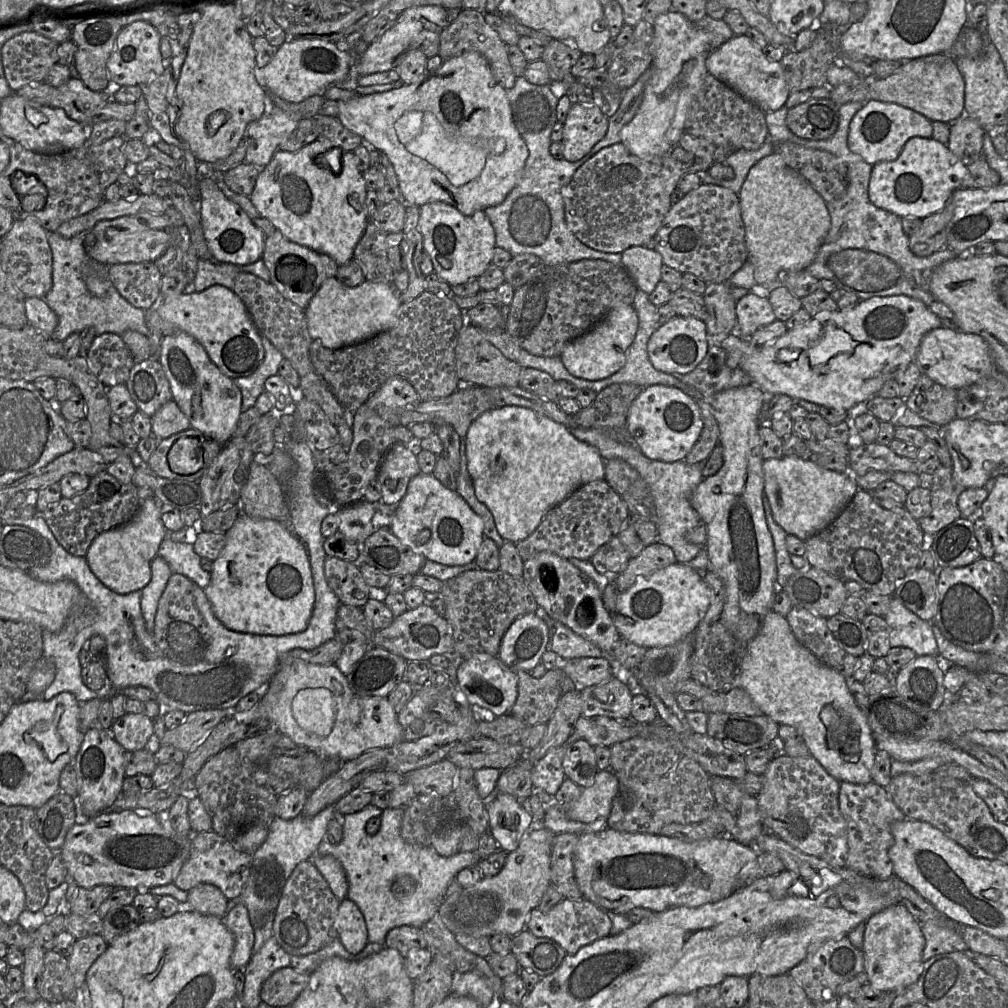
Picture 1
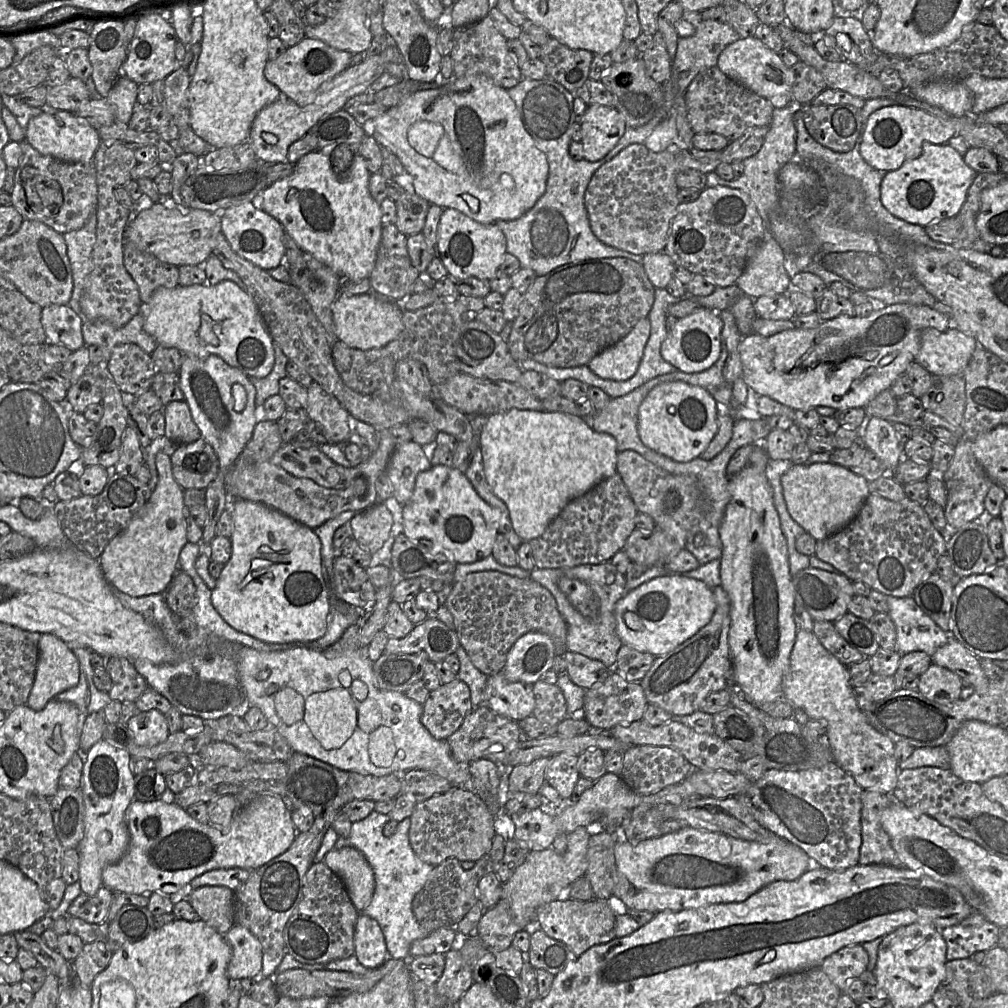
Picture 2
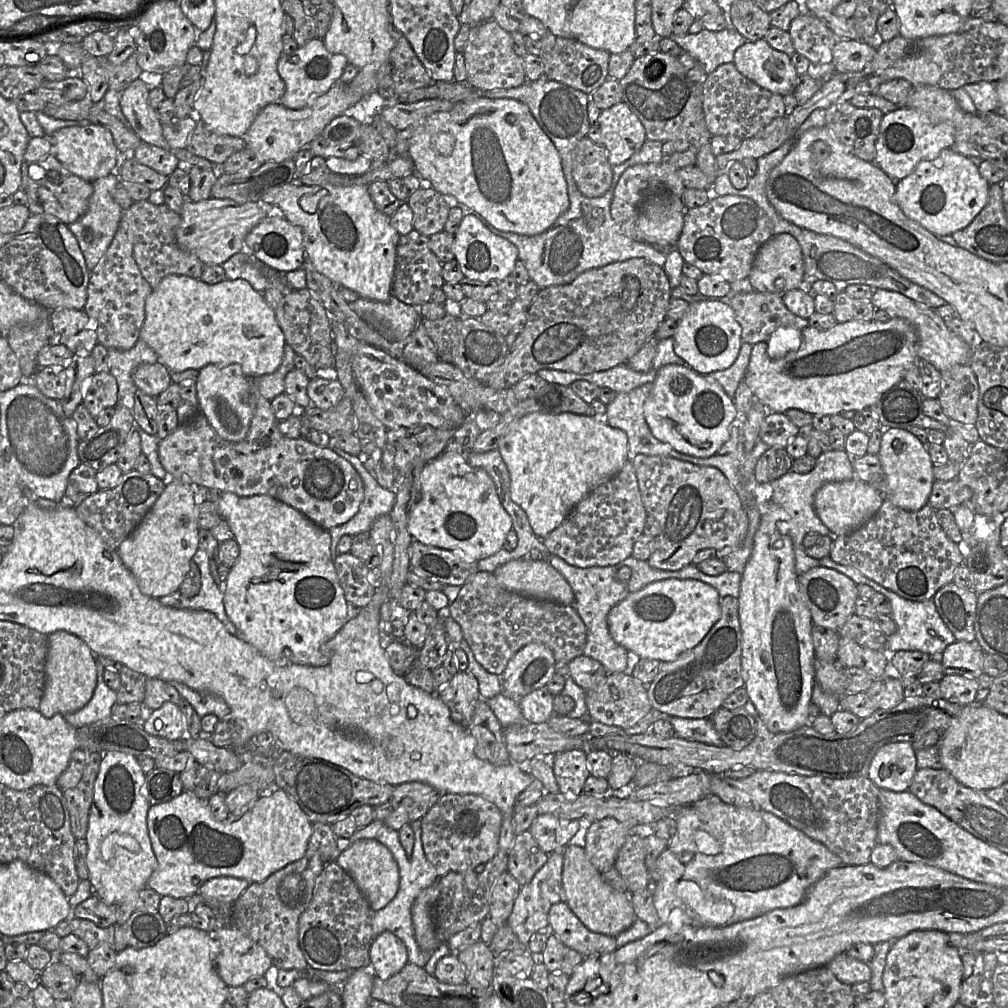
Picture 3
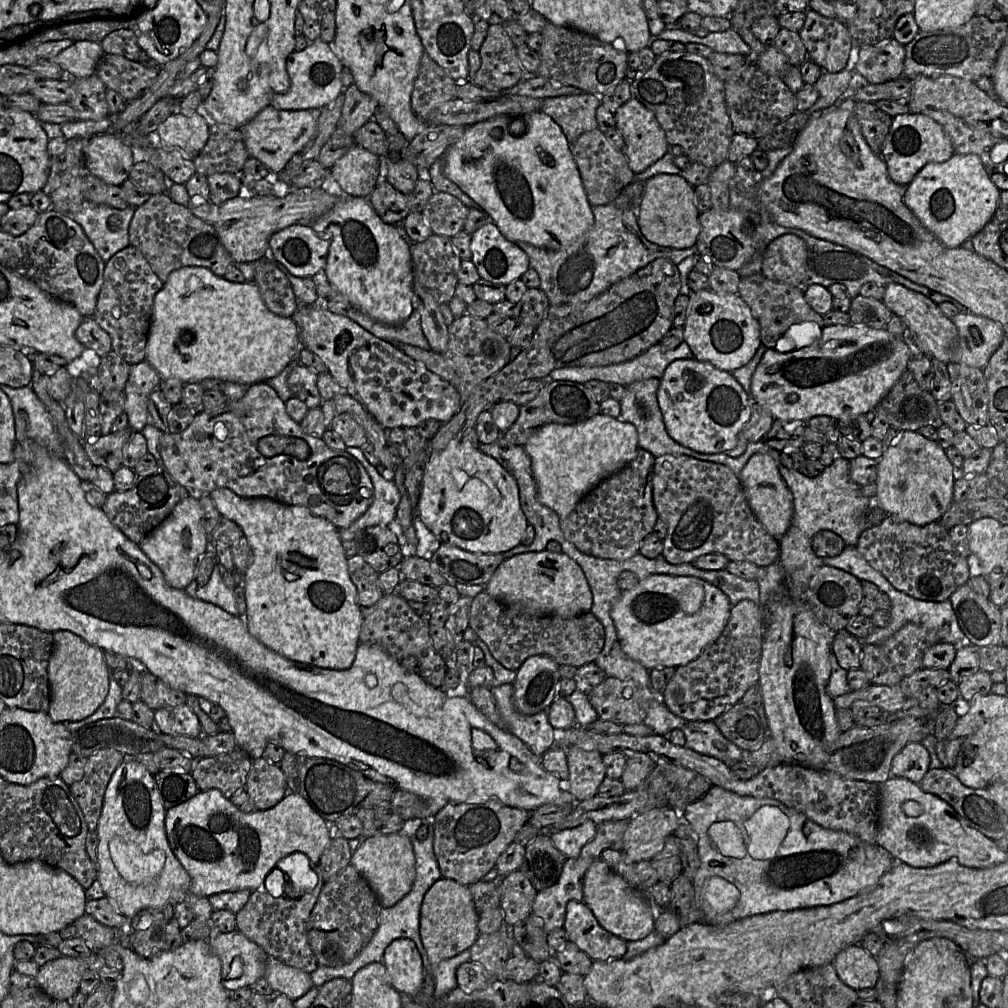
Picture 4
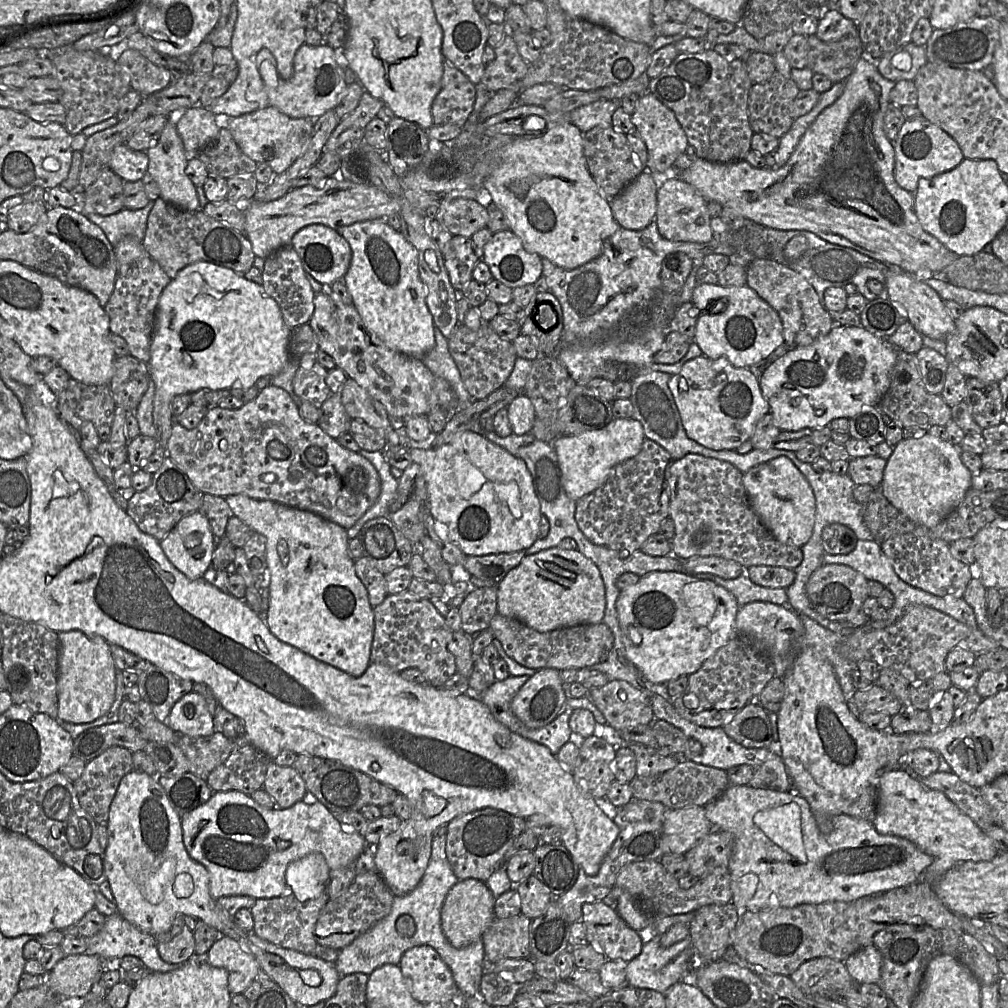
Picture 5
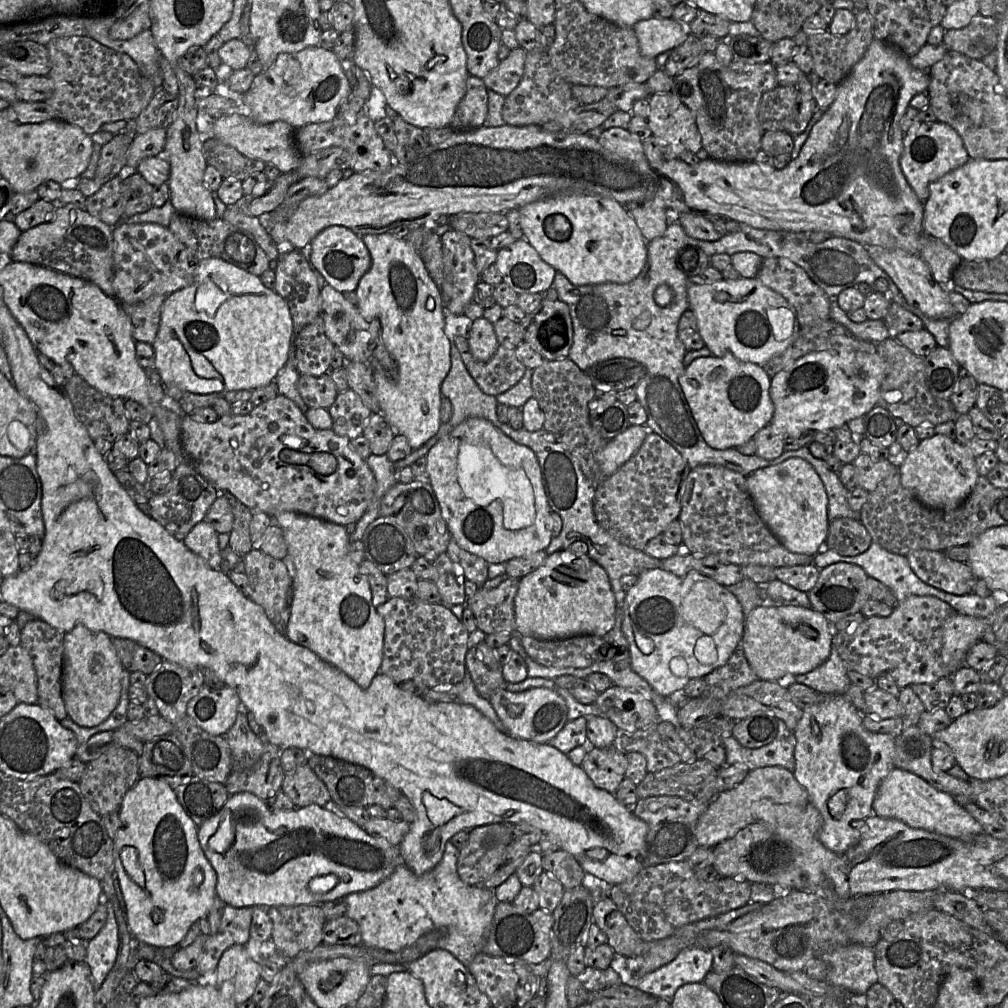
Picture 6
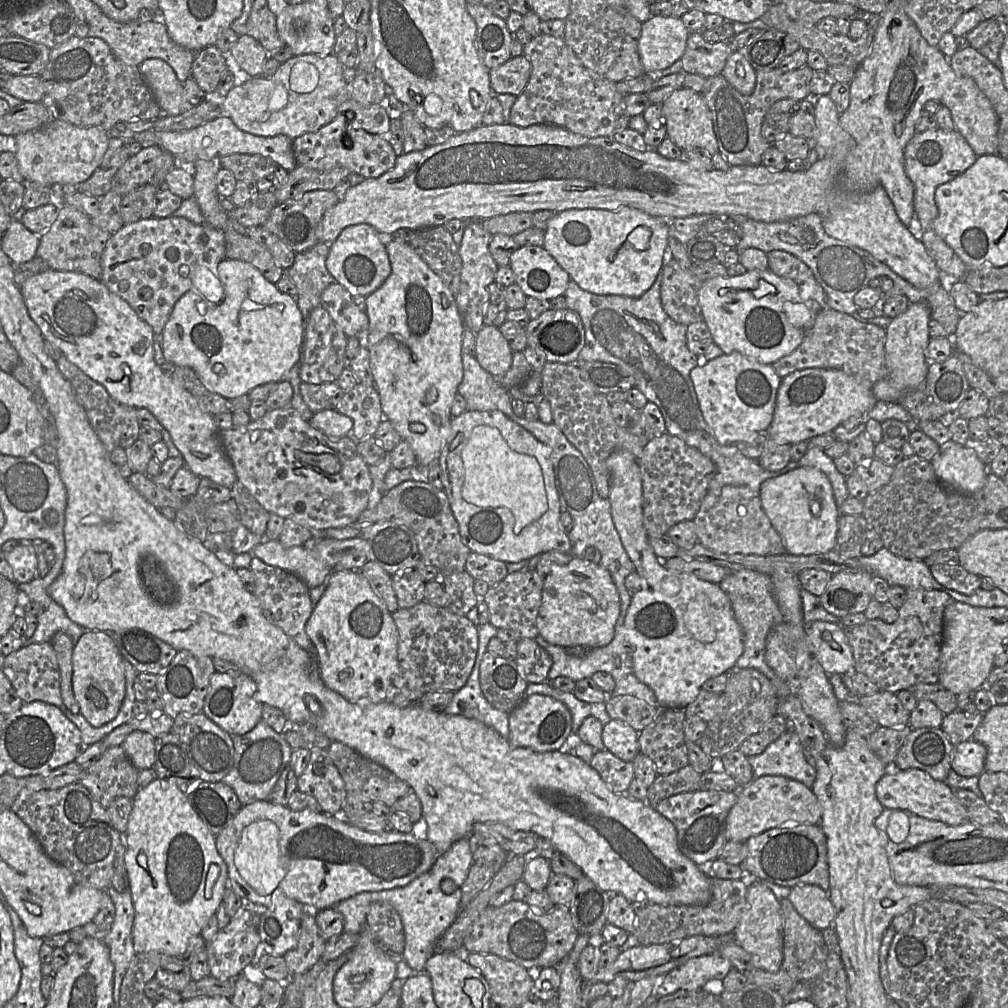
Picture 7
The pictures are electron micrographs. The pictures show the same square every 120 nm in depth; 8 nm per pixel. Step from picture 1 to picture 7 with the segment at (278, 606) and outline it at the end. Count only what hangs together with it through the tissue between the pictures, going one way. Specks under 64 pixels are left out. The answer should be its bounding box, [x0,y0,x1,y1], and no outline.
[306,570,399,704]

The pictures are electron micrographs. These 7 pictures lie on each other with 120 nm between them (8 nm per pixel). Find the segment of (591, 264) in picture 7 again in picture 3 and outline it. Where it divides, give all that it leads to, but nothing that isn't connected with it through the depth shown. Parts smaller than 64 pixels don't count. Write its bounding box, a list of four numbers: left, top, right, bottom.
[406,98,569,236]

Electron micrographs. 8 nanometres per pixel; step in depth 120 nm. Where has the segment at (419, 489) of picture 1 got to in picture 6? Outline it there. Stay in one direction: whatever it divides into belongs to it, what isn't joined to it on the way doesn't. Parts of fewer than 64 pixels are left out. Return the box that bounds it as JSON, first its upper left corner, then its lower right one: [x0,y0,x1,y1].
[426,417,552,564]

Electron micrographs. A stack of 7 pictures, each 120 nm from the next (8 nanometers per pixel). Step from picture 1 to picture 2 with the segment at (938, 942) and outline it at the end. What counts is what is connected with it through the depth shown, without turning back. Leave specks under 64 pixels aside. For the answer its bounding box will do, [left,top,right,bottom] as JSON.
[942,913,1001,961]

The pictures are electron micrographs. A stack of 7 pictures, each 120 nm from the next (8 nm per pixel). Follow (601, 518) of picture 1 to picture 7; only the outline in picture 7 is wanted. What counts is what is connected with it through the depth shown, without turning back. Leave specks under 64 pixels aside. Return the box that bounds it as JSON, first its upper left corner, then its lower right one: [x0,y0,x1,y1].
[638,433,716,538]

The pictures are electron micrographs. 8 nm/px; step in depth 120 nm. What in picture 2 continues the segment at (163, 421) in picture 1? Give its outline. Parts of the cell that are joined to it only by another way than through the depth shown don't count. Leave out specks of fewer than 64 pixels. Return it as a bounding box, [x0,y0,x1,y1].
[164,400,201,443]

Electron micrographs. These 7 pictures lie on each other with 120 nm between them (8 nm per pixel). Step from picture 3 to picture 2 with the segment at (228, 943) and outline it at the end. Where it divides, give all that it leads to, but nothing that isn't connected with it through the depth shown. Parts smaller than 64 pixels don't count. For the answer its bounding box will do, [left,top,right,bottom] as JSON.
[223,923,264,982]

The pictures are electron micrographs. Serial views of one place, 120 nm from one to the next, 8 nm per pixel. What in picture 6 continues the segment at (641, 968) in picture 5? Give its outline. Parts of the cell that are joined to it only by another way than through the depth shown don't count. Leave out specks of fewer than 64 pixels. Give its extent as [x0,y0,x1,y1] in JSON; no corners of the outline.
[635,946,713,1002]

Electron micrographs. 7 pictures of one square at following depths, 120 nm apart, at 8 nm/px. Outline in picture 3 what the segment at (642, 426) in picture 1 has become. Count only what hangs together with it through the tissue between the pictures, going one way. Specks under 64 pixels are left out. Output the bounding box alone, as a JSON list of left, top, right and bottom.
[643,364,737,457]

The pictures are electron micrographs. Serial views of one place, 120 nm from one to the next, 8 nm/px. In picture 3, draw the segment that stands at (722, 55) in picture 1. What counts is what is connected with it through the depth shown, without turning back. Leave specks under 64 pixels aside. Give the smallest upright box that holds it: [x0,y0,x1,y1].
[732,39,800,97]

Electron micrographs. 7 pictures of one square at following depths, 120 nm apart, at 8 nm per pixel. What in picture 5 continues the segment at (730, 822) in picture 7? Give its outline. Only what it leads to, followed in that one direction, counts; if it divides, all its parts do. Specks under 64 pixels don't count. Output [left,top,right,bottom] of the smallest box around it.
[664,754,793,854]

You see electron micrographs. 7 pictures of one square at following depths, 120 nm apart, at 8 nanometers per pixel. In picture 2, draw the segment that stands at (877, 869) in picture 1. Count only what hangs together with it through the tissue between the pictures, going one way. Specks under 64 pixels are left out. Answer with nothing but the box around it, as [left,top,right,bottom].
[859,791,903,867]

